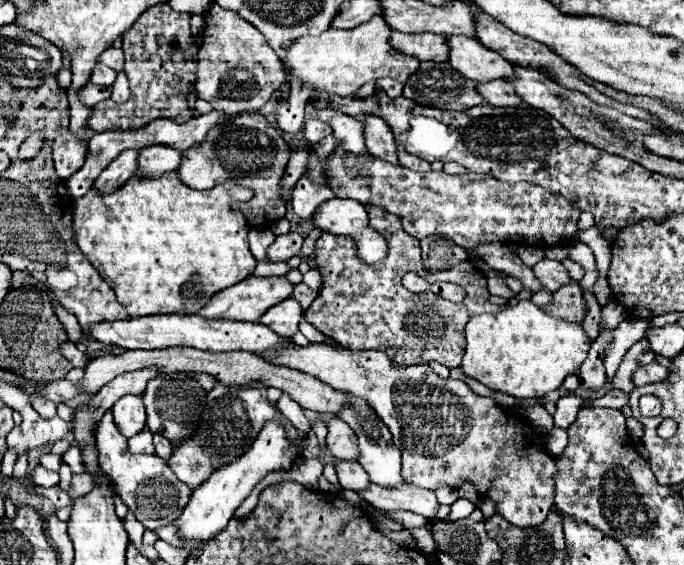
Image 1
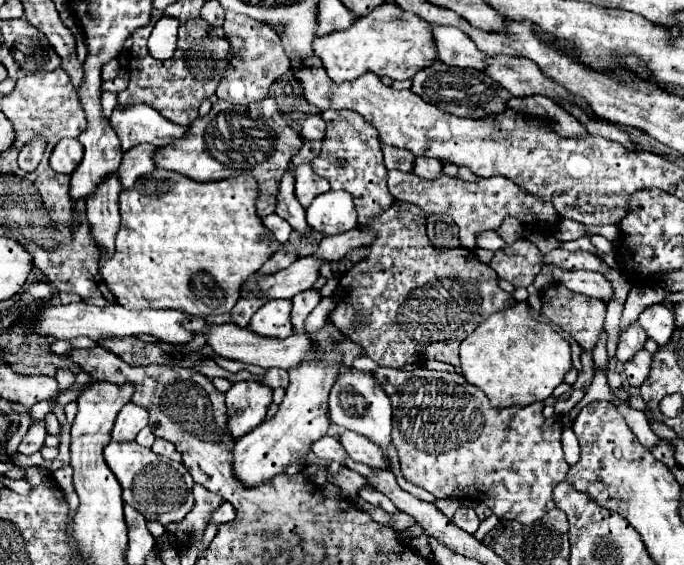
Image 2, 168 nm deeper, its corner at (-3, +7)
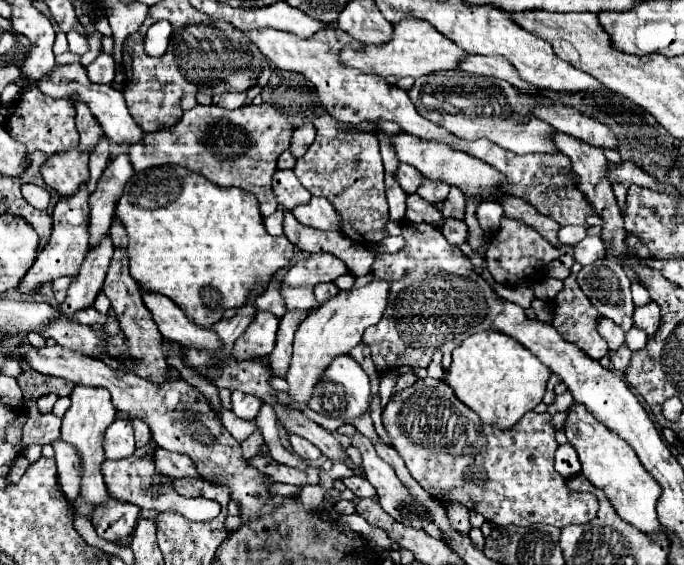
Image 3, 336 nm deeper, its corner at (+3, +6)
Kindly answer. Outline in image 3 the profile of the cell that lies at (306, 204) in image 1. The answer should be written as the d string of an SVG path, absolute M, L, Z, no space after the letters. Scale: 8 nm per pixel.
M276 170L272 178L272 190L278 204L286 210L292 210L298 204L306 204L312 198L312 194L296 180L292 170Z

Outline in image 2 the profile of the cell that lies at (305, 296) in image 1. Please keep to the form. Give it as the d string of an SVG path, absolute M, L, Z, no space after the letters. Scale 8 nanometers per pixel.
M306 289L306 291L298 293L296 297L292 297L292 303L294 303L294 309L292 309L294 333L304 331L304 319L320 303L320 299L322 299L322 295L320 295L318 289Z

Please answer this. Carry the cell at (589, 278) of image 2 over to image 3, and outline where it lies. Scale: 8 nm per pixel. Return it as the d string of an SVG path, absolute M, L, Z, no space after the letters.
M608 258L588 264L578 274L582 292L590 298L600 316L610 318L624 332L634 326L634 302L630 296L630 278L624 268Z

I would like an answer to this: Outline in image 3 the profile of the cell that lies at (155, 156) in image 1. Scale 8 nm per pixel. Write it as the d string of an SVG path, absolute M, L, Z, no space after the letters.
M126 154L110 160L108 168L104 170L96 192L90 196L90 220L88 220L88 232L90 232L90 248L98 246L112 222L116 200L120 198L124 184L134 174L130 158Z

